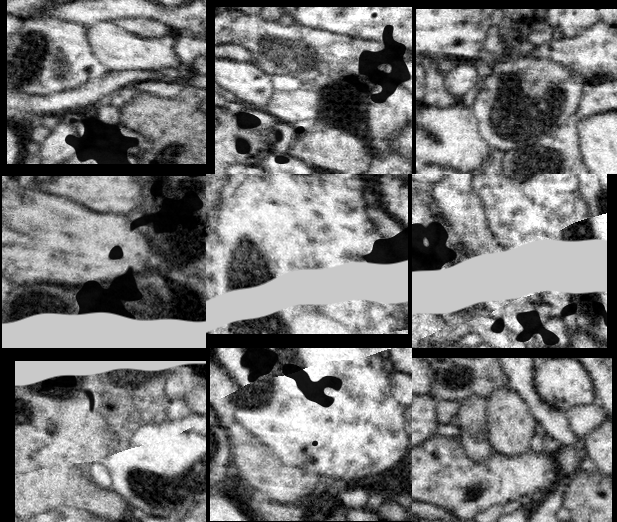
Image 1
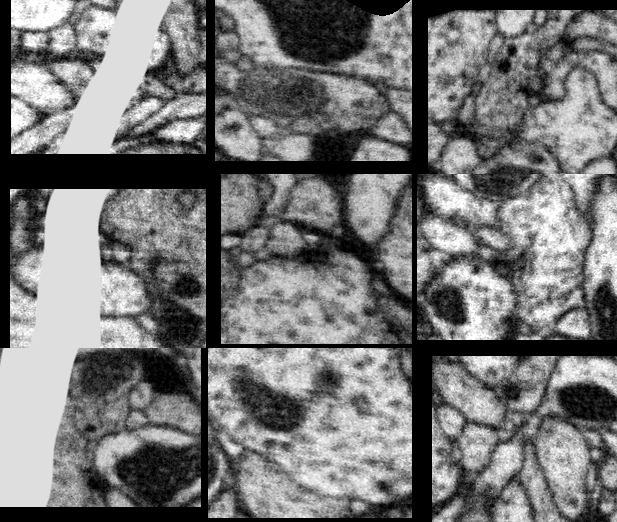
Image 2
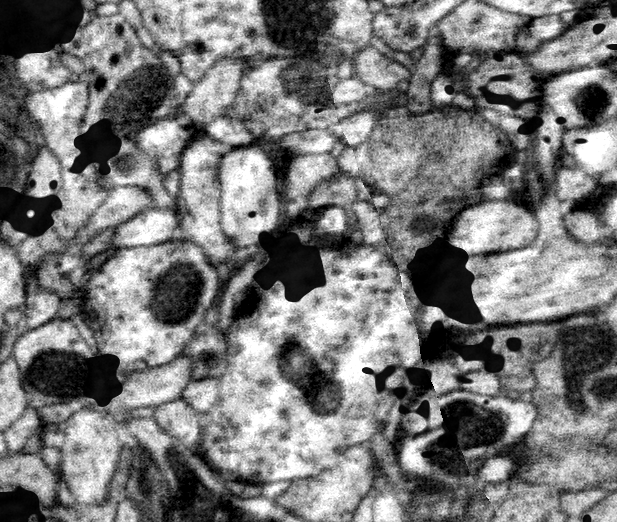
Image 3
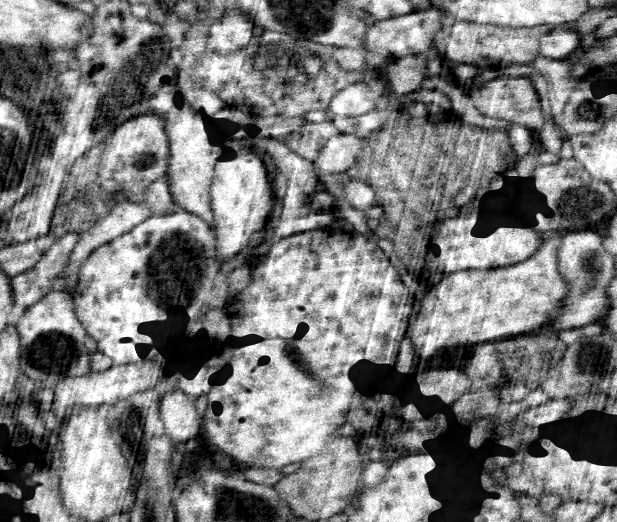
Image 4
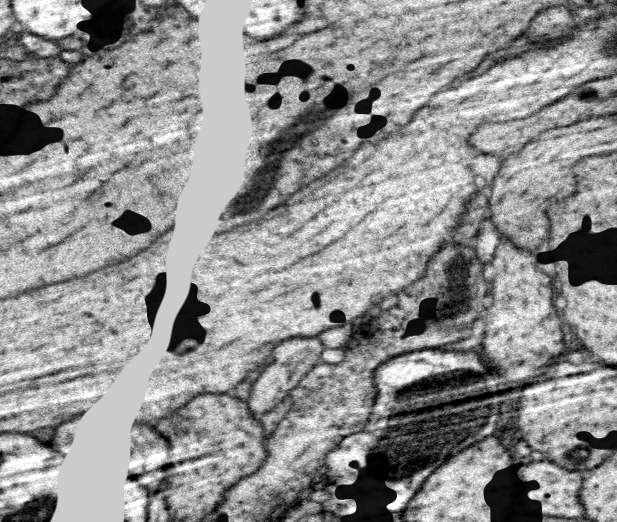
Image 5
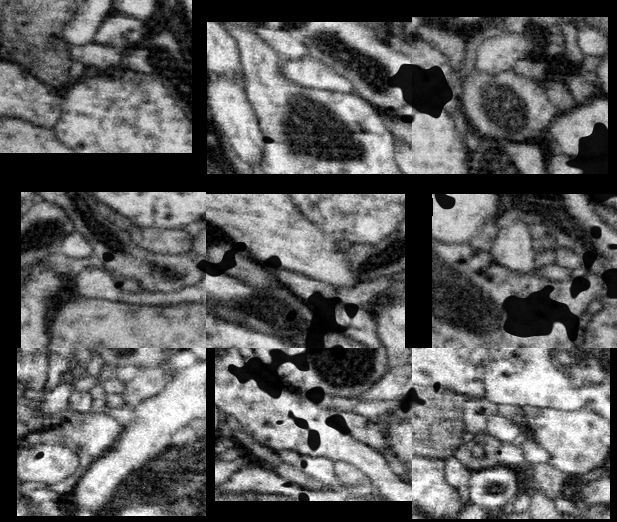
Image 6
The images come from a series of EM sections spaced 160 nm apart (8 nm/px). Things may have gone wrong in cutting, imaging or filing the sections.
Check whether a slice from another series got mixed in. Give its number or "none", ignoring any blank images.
5

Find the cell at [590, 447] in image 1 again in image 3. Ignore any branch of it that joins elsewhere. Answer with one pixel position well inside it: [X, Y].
[7, 401]

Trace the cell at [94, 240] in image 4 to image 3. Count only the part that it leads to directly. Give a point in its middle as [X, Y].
[151, 227]

